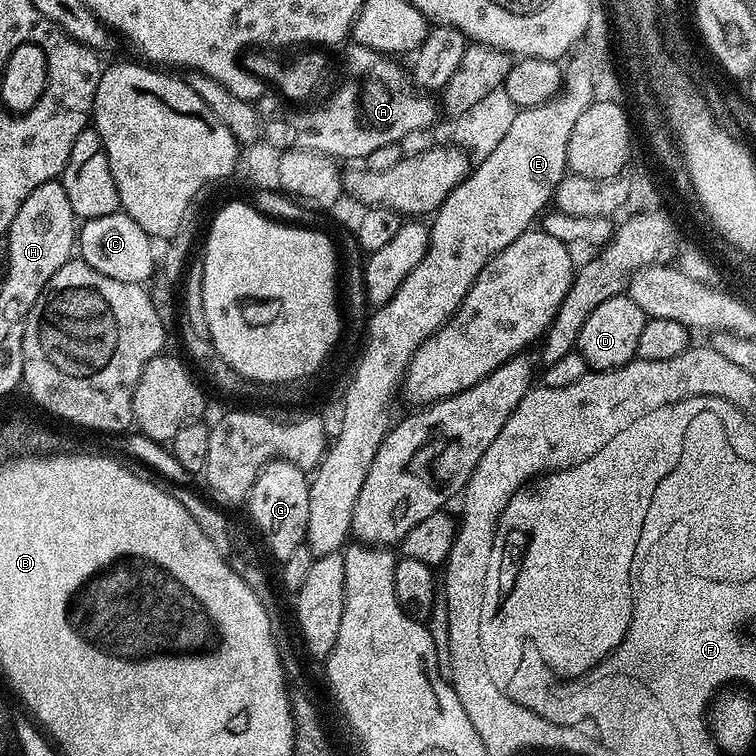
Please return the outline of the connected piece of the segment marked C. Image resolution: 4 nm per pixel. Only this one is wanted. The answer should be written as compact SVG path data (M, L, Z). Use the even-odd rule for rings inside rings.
M122 210L106 214L102 218L83 221L78 228L79 259L98 270L98 274L106 274L106 278L118 278L118 282L144 284L152 280L158 268L158 259L152 253L152 244L153 237Z

